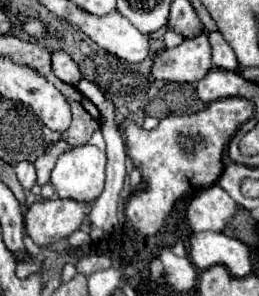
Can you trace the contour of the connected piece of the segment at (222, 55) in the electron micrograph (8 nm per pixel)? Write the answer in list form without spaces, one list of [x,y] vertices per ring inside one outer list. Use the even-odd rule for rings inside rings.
[[[206,31],[206,35],[208,35],[208,41],[212,43],[212,63],[218,67],[224,67],[228,71],[238,69],[240,65],[236,61],[236,55],[234,55],[232,47],[224,41],[224,37],[218,31]]]

